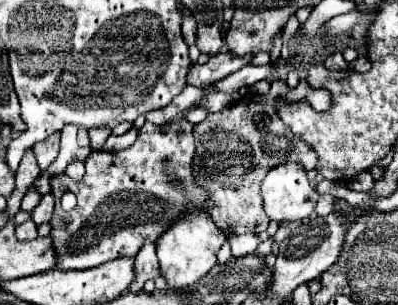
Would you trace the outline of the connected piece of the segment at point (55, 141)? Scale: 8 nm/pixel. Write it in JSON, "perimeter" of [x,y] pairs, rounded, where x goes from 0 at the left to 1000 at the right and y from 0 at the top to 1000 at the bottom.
{"perimeter":[[[136,433],[121,446],[121,459],[106,459],[101,472],[85,472],[85,505],[95,518],[95,544],[106,557],[121,551],[121,538],[146,511],[146,479],[151,479],[151,433]]]}

